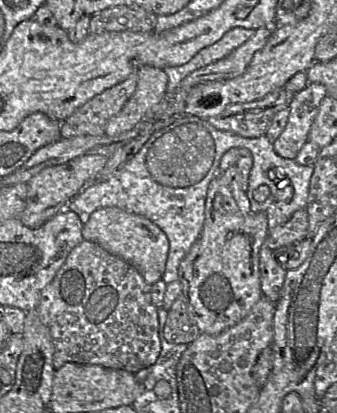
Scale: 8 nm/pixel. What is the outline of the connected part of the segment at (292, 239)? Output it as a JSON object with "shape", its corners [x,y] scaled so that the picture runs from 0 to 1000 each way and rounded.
{"shape":[[[884,508],[852,538],[819,547],[798,562],[783,596],[816,605],[831,598],[893,586],[911,579],[914,547],[917,538],[908,508]]]}

